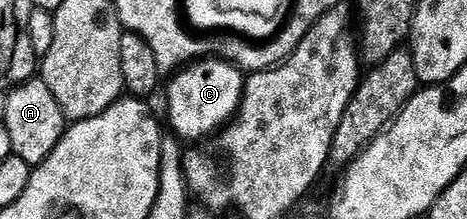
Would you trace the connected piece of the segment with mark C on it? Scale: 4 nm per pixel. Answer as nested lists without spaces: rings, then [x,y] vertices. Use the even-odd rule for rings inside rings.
[[[205,57],[180,68],[170,79],[173,79],[169,83],[172,134],[185,141],[201,141],[204,135],[220,132],[236,116],[241,94],[245,91],[246,76],[223,59]]]

